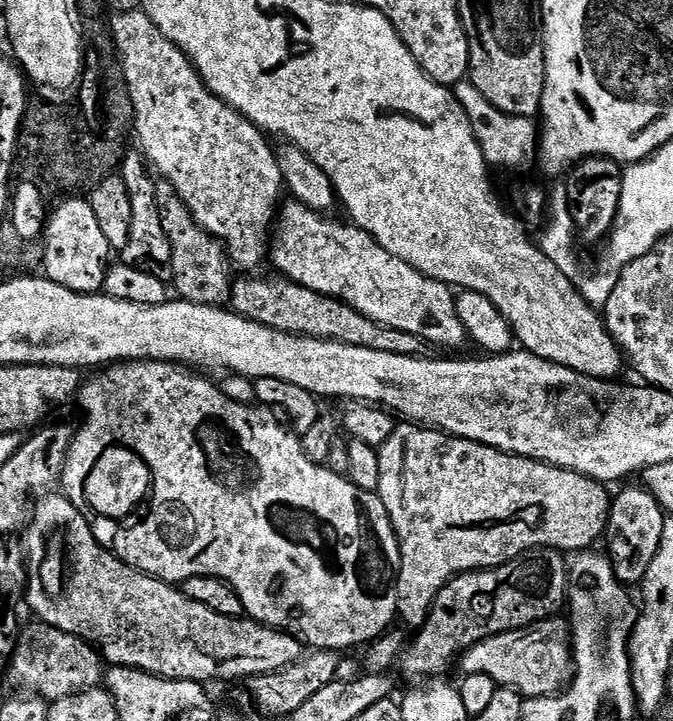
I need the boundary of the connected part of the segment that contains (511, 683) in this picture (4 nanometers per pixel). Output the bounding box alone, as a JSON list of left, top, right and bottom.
[458,618,574,696]

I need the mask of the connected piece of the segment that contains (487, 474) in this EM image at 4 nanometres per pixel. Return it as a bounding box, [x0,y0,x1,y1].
[378,422,612,630]

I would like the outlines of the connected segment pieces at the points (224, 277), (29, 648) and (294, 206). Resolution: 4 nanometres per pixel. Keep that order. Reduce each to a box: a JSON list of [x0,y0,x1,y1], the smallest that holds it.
[[156,182,234,305],[10,622,106,702],[270,199,466,348]]

